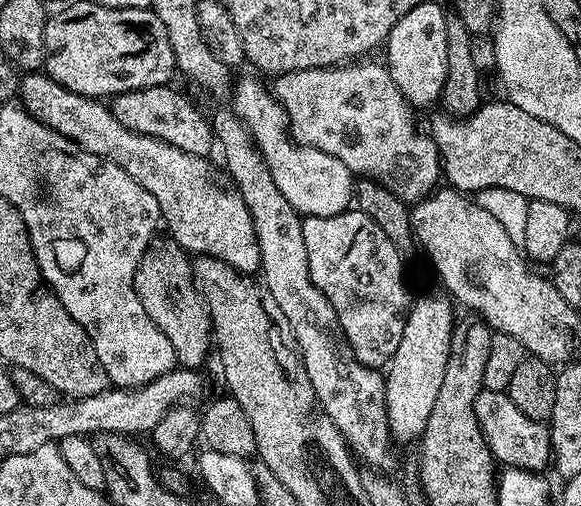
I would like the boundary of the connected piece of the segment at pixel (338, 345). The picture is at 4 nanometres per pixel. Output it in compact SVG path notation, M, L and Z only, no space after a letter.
M231 108L220 109L210 117L212 123L212 135L215 144L224 152L224 165L228 168L227 176L234 182L234 188L240 194L240 198L246 203L250 211L250 219L254 223L254 231L258 239L258 251L260 252L259 276L262 278L264 288L274 295L274 303L278 303L282 315L290 323L290 331L294 331L294 339L298 343L298 351L302 355L302 363L306 367L306 375L310 375L310 387L314 387L316 402L320 404L326 416L332 420L334 427L344 436L344 441L349 450L361 462L368 464L367 468L372 471L379 471L381 474L391 474L391 469L396 465L396 449L394 438L388 426L388 416L386 415L386 391L384 390L385 374L380 369L372 369L364 365L356 357L352 345L346 339L342 327L338 323L338 315L326 299L322 291L310 279L310 267L308 266L308 252L306 243L302 239L302 215L278 191L278 186L274 184L274 175L270 175L270 167L266 167L264 157L260 149L256 146L256 141L240 116Z

